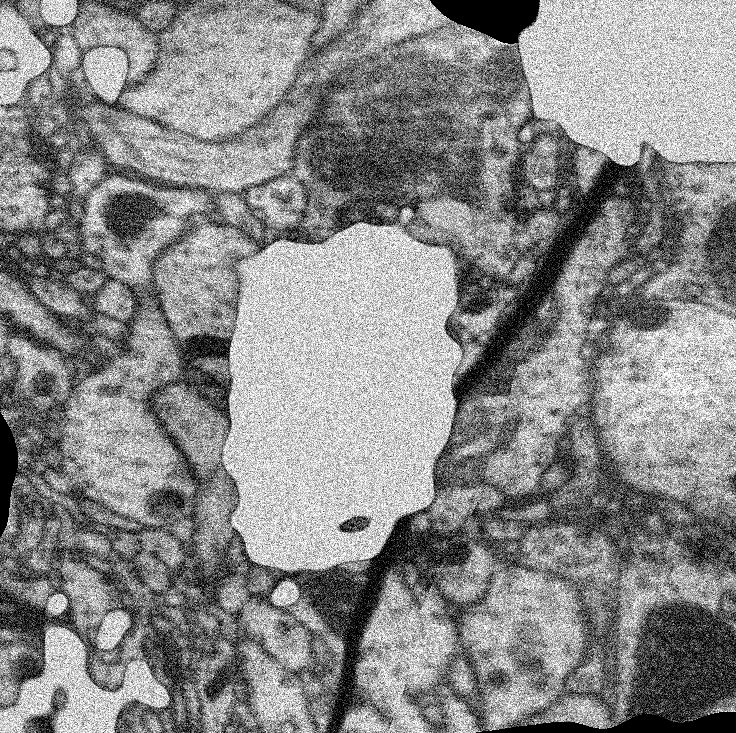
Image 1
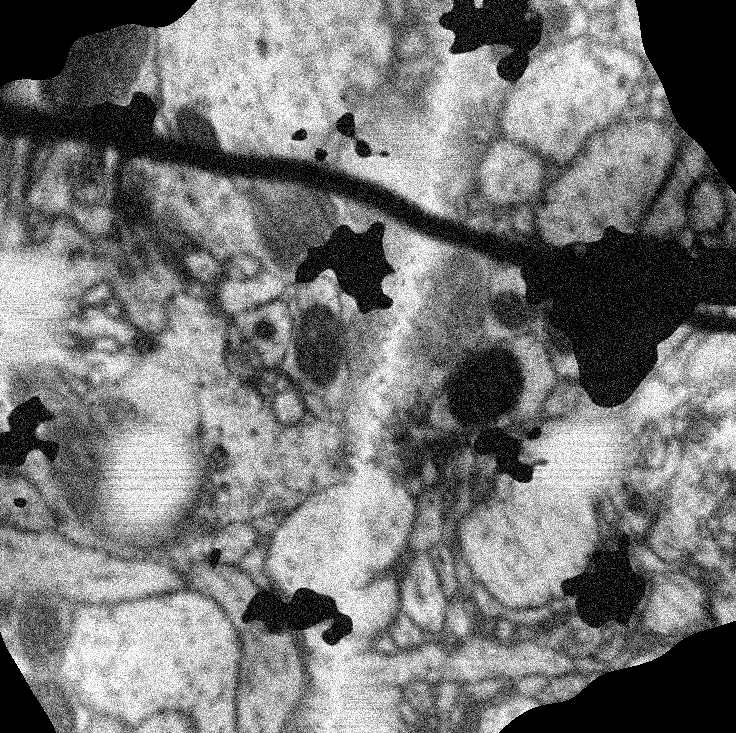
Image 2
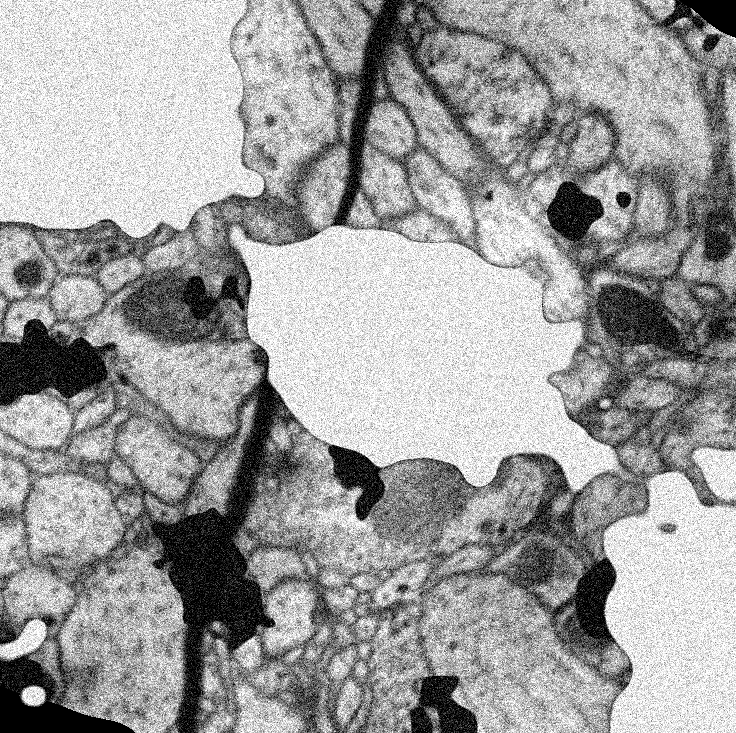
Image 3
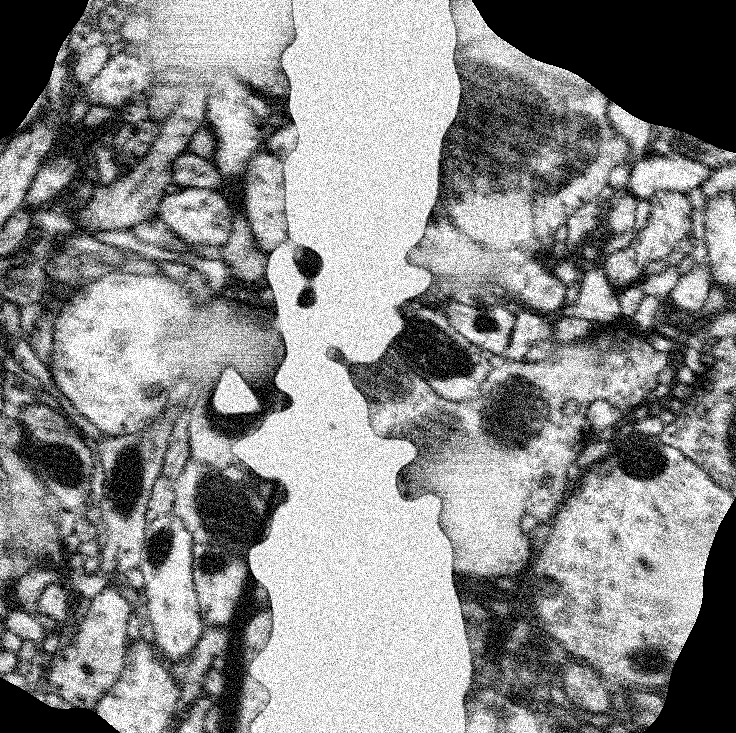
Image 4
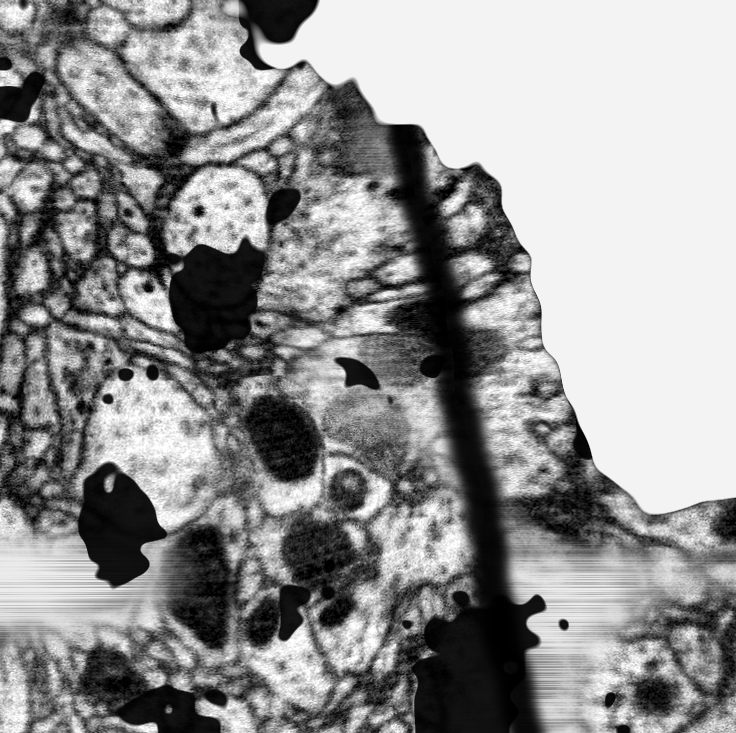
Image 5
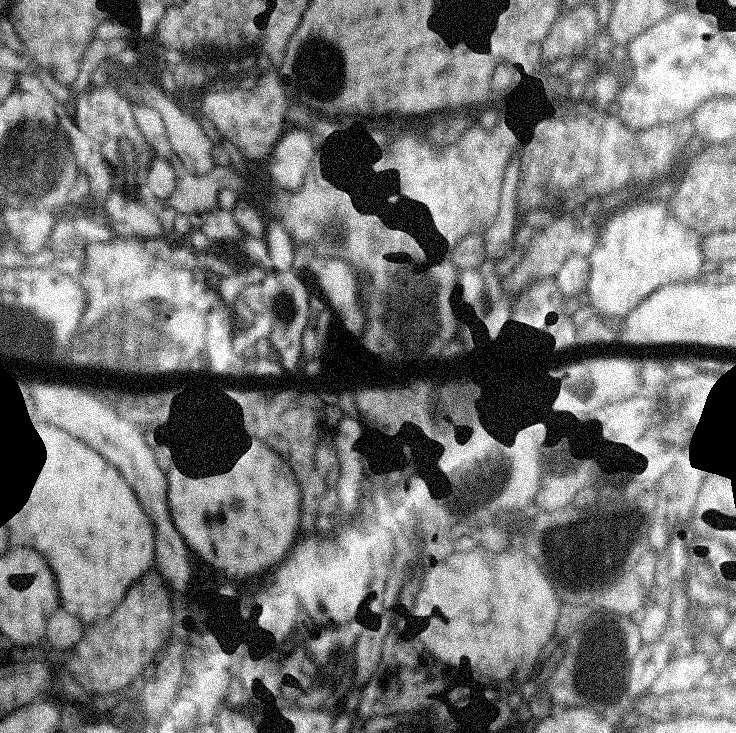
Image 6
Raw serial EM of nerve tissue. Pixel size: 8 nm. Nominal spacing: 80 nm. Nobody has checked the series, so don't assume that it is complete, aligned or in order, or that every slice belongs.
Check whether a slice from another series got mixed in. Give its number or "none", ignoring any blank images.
3

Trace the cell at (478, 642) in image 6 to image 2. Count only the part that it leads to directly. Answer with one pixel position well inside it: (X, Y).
(545, 517)

